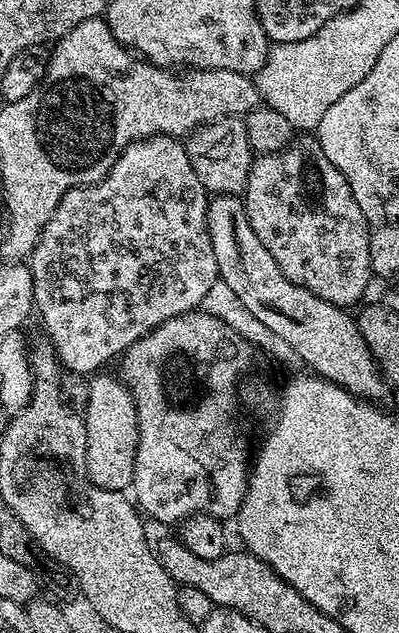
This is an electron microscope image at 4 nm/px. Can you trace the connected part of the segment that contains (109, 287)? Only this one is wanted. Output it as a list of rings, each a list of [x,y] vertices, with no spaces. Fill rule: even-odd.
[[[160,135],[140,137],[132,145],[127,145],[125,151],[121,151],[117,163],[113,163],[113,167],[103,176],[102,181],[71,189],[63,196],[61,203],[57,203],[53,215],[49,215],[41,231],[35,250],[29,255],[29,264],[33,275],[34,312],[37,317],[39,313],[40,319],[43,320],[43,329],[47,332],[46,340],[66,368],[68,365],[75,373],[98,374],[102,370],[99,368],[106,361],[114,362],[133,342],[141,339],[146,333],[152,333],[161,323],[182,313],[198,310],[202,306],[209,287],[213,287],[213,283],[219,280],[217,259],[213,256],[213,243],[209,239],[208,200],[207,189],[201,183],[201,179],[197,179],[197,171],[193,171],[193,163],[189,163],[186,144],[174,137]]]

